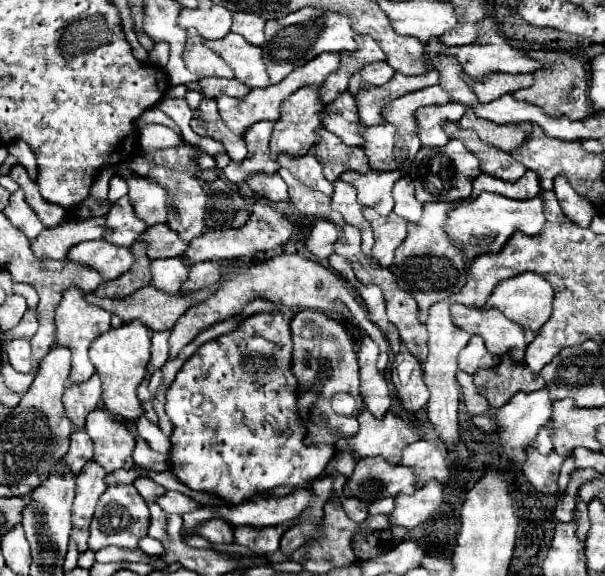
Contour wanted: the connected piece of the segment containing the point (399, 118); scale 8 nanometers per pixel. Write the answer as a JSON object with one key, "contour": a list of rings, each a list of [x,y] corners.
{"contour":[[[429,86],[425,90],[405,94],[397,98],[397,102],[389,102],[389,106],[385,108],[385,118],[389,124],[397,126],[399,136],[405,140],[405,144],[409,148],[415,146],[415,152],[417,152],[421,148],[419,126],[415,118],[417,108],[429,106],[429,104],[445,104],[449,100],[451,100],[449,92],[445,92],[441,86]]]}

